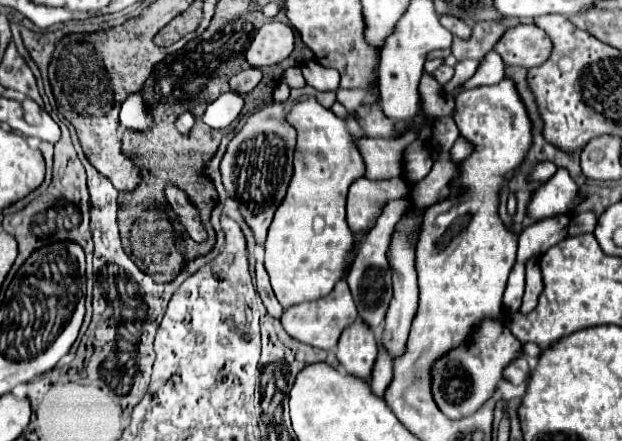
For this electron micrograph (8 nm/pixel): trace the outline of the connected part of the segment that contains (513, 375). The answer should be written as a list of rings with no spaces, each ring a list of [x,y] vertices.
[[[521,355],[517,359],[513,359],[513,363],[509,363],[503,371],[503,377],[515,385],[519,383],[525,383],[525,379],[529,377],[529,365],[527,365],[527,359]]]

